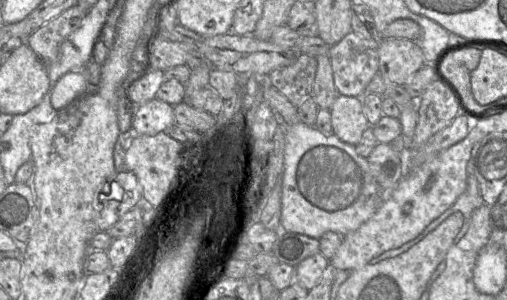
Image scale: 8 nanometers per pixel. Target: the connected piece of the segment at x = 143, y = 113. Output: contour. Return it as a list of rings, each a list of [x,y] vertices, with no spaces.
[[[154,98],[135,107],[132,122],[134,135],[154,136],[166,132],[174,124],[174,107]]]

